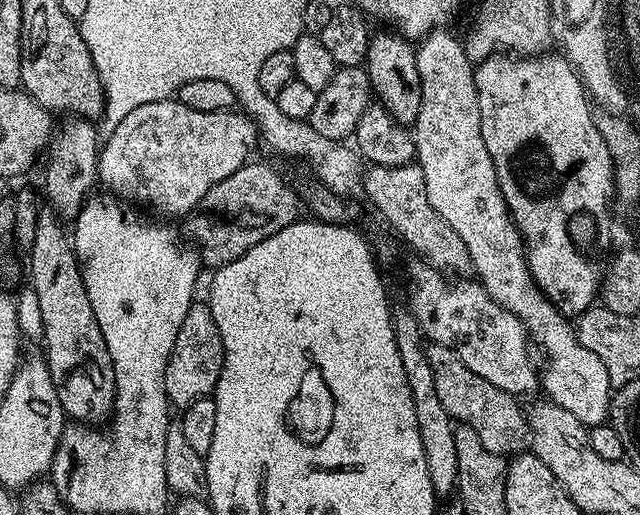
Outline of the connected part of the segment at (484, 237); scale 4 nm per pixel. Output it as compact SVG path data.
M449 29L430 31L417 47L417 64L421 78L421 92L423 105L421 115L415 124L416 156L415 162L423 169L423 181L427 185L427 201L459 233L463 245L469 254L469 265L472 274L479 280L482 289L496 301L503 309L510 311L525 327L532 346L541 350L545 358L545 367L540 372L539 379L550 400L558 403L571 417L575 417L588 429L606 422L609 417L609 400L611 398L611 384L607 365L587 349L577 336L576 326L570 316L558 311L557 304L550 299L533 280L529 268L529 255L525 251L525 243L521 240L521 231L509 212L509 203L501 192L501 179L497 176L497 167L493 164L494 152L483 137L481 128L481 113L479 111L479 97L475 89L474 64L469 62L465 52L465 44L460 38L449 32Z

